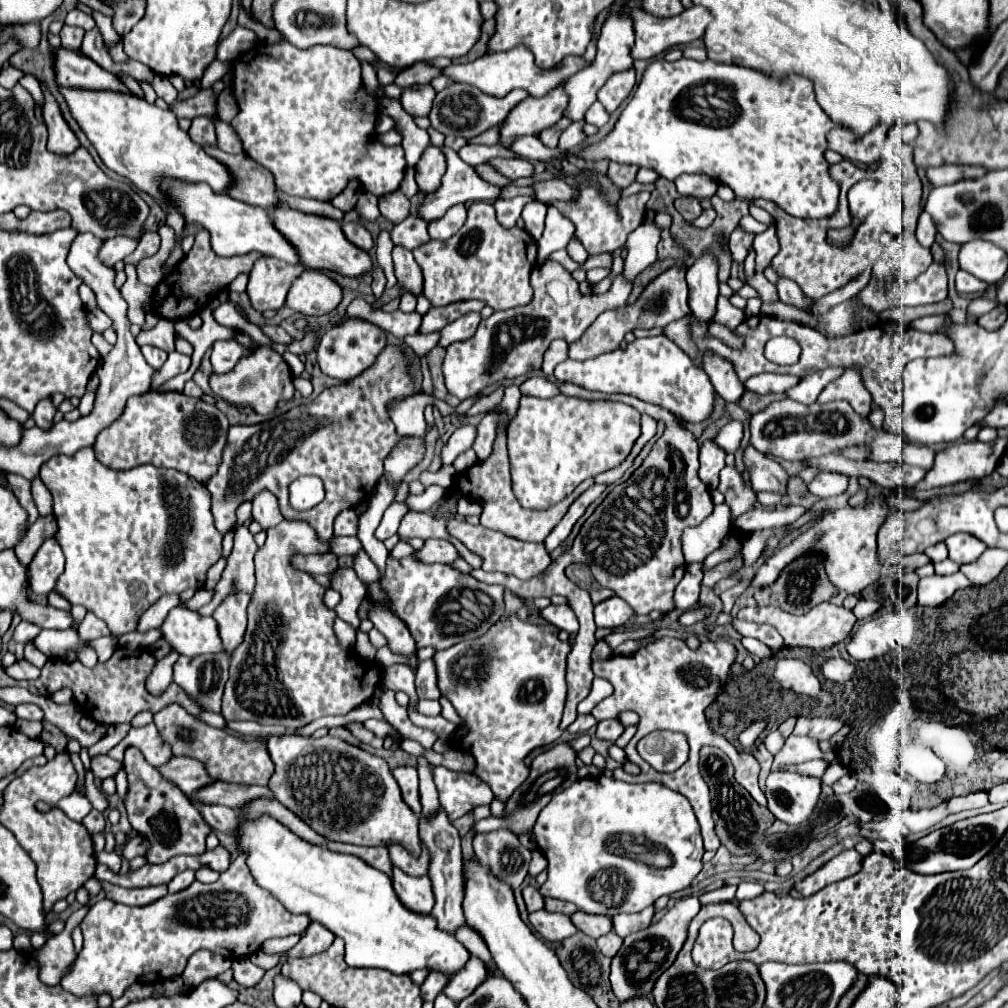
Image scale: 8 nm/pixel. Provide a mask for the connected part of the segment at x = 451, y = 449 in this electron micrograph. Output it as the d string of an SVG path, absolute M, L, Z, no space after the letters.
M460 426L448 438L448 442L442 446L442 464L450 466L460 452L464 452L464 450L468 450L472 446L474 436L476 436L476 428L474 426Z

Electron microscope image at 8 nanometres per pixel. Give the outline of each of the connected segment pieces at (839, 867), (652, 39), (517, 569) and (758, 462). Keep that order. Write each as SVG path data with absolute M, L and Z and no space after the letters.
M854 848L844 850L842 854L838 854L830 862L826 862L820 870L810 874L802 882L796 882L796 890L806 896L816 894L816 890L822 890L824 886L828 886L832 882L838 882L842 878L856 874L860 870L860 866L862 866L862 856Z
M692 6L672 18L656 18L656 16L646 14L644 10L634 10L632 18L634 18L634 30L636 30L636 44L632 48L632 58L634 60L650 60L672 46L690 44L690 42L698 40L700 36L704 36L704 30L710 24L712 14L704 6Z
M450 520L448 522L448 532L452 536L456 536L458 540L462 540L472 552L480 554L484 558L484 564L482 564L482 570L486 572L504 572L504 574L514 574L516 578L520 580L528 580L540 572L544 572L552 558L548 554L548 550L544 548L544 544L536 544L536 542L526 542L526 540L516 540L512 536L504 536L502 532L496 532L496 530L490 530L490 528L484 528L484 526L472 526L468 522L460 522L460 520Z
M748 444L744 448L742 458L744 458L746 472L750 474L752 488L756 492L760 492L760 490L780 490L782 494L786 494L788 474L772 456L764 456L760 450L756 450L756 448L752 448L752 444Z

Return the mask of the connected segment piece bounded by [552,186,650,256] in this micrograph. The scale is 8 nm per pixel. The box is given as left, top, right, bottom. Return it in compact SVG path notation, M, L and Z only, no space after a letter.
M582 186L580 188L580 198L576 202L552 202L552 204L566 218L570 218L574 222L576 236L582 240L586 252L590 256L596 256L596 254L604 254L604 252L612 254L612 252L616 252L618 248L624 246L628 234L644 222L644 208L646 208L648 198L650 198L650 192L640 192L640 194L634 194L630 198L618 200L616 204L618 204L620 216L616 216L616 212L610 208L606 198L602 198L598 188L594 188L594 186Z

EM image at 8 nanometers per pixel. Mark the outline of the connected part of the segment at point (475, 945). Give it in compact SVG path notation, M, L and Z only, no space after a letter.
M462 926L460 930L454 932L454 936L456 936L456 940L460 940L460 942L464 944L464 948L468 948L468 952L470 952L472 956L484 960L484 966L488 968L488 974L490 974L490 976L498 972L496 964L492 964L492 954L488 952L488 946L484 944L484 938L482 938L476 930L472 930L472 928L468 928L468 926Z

